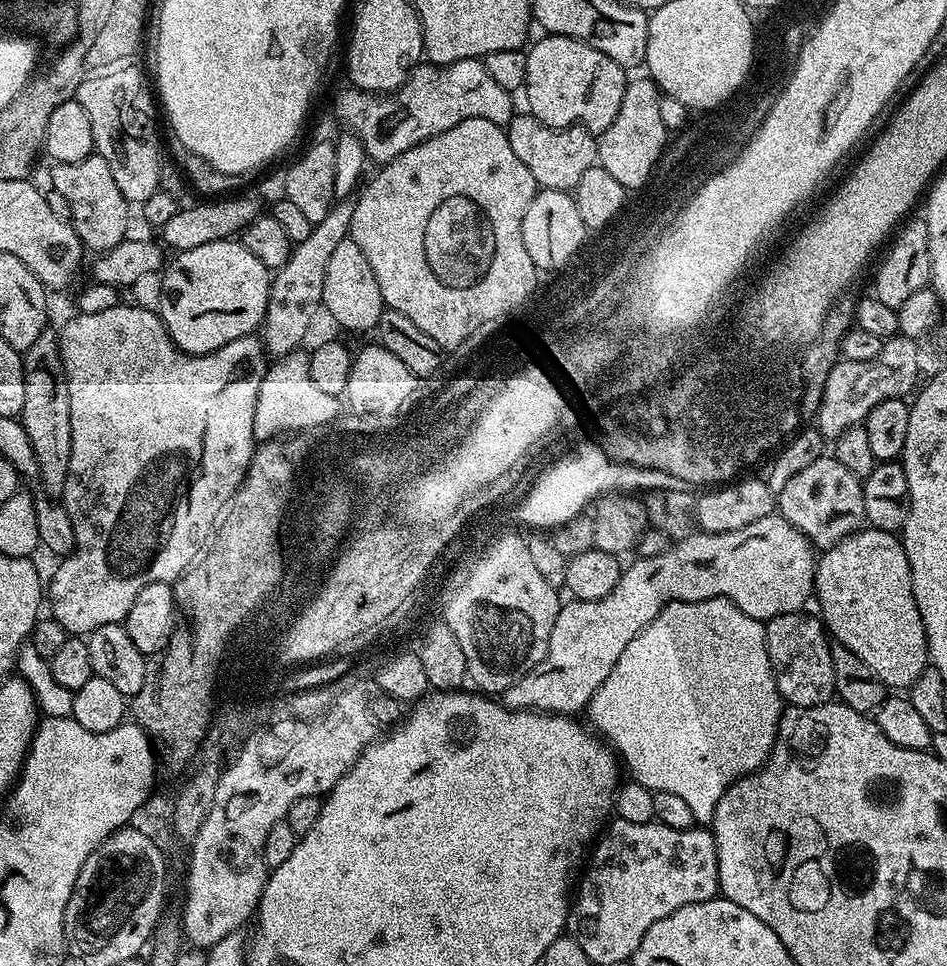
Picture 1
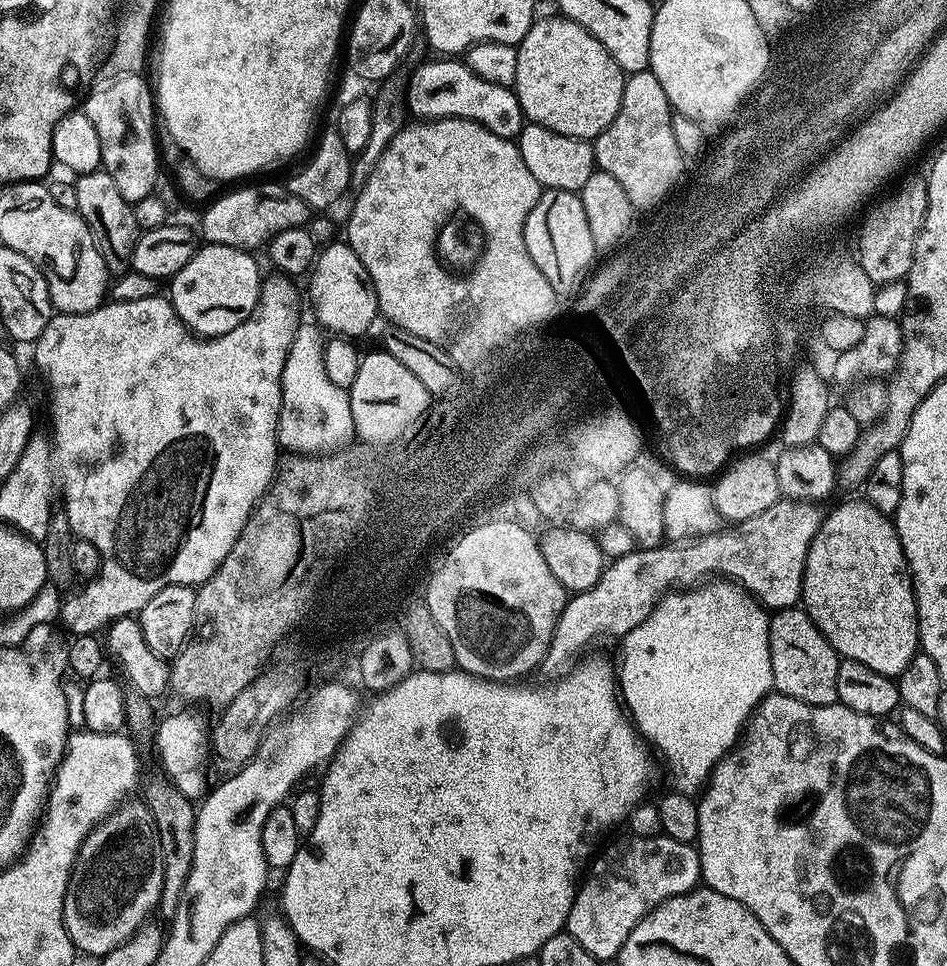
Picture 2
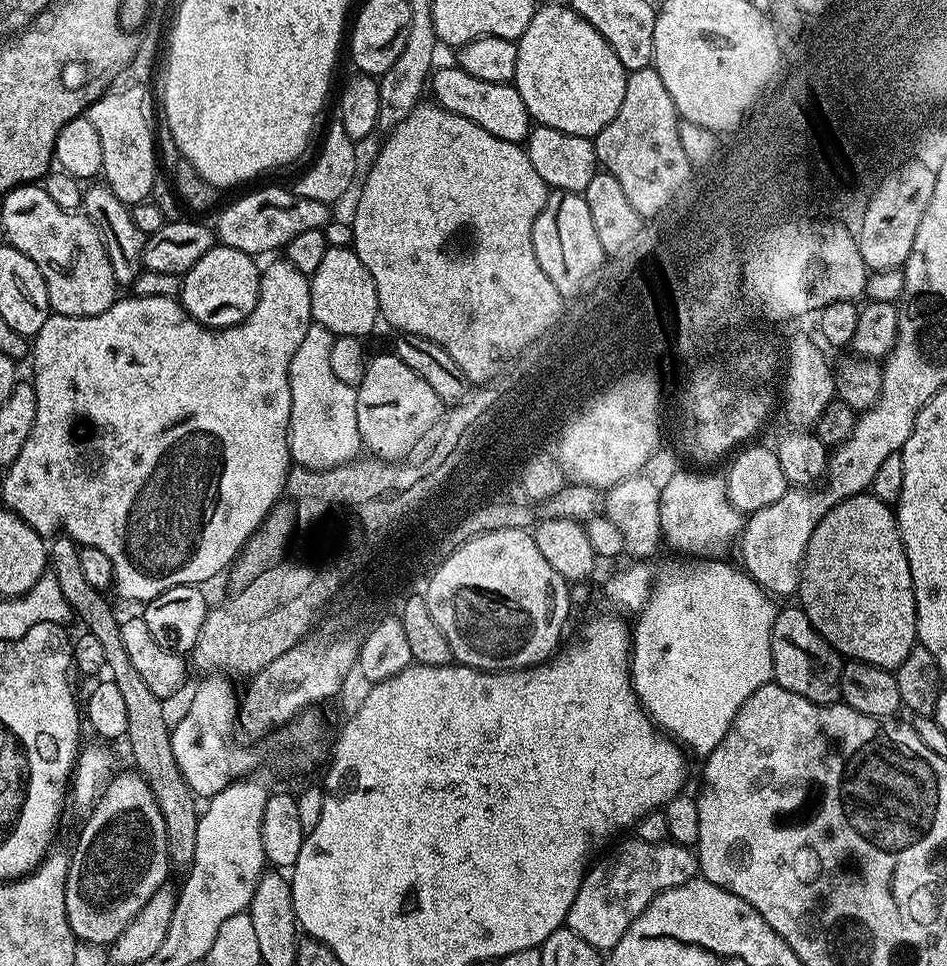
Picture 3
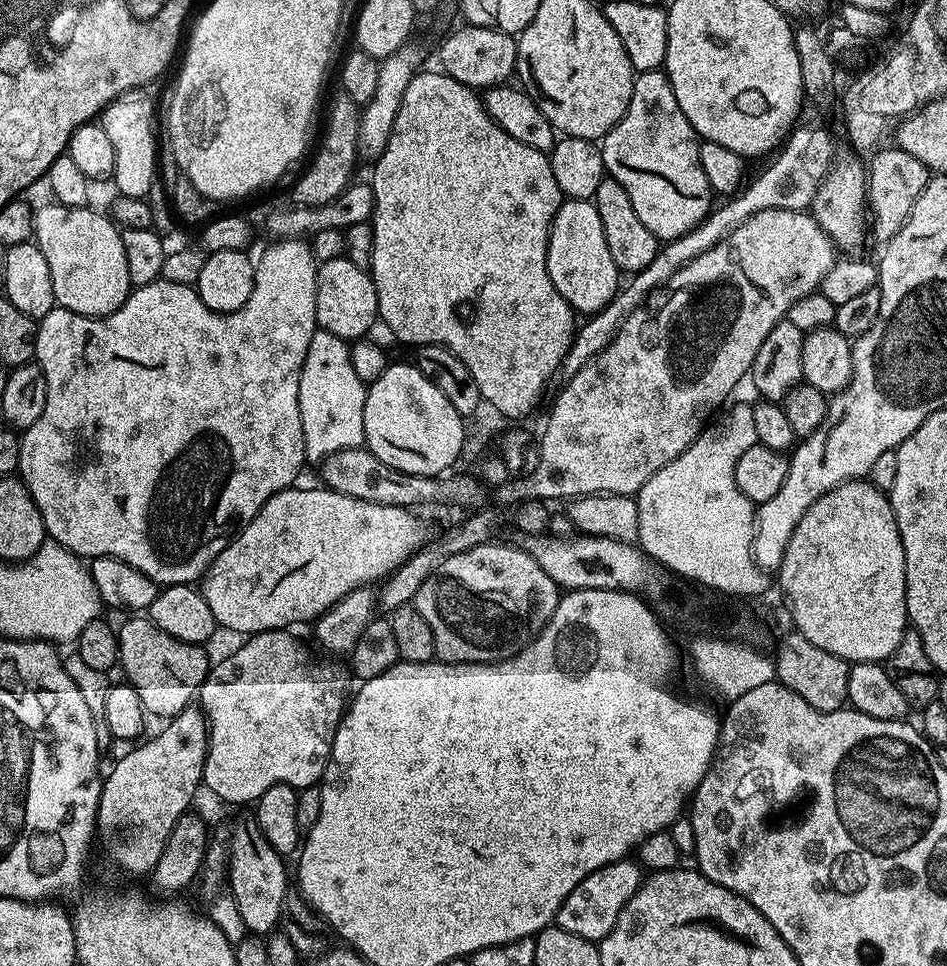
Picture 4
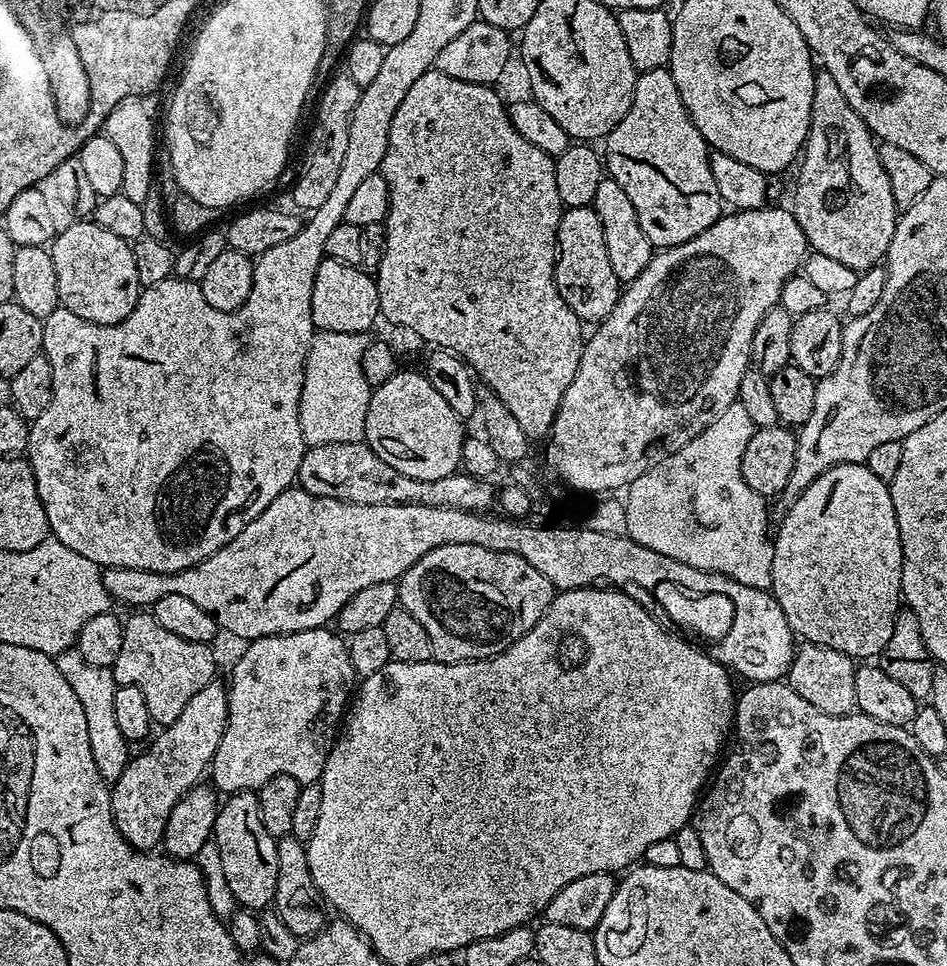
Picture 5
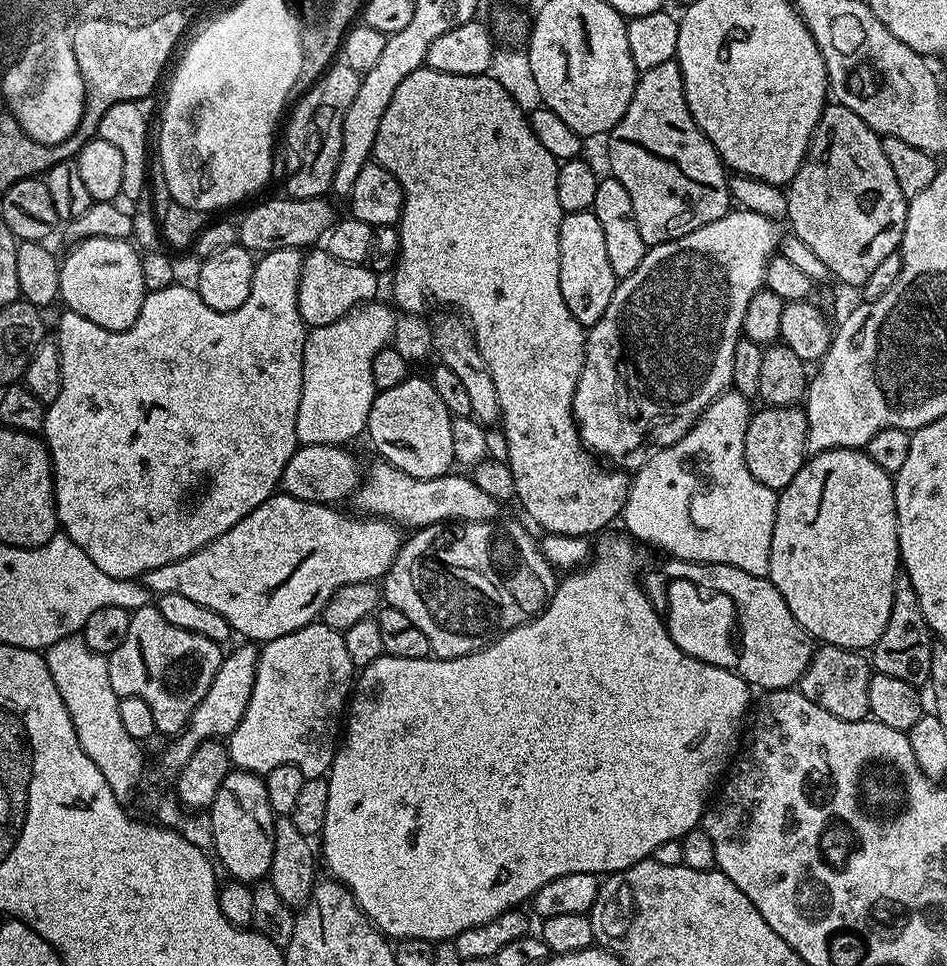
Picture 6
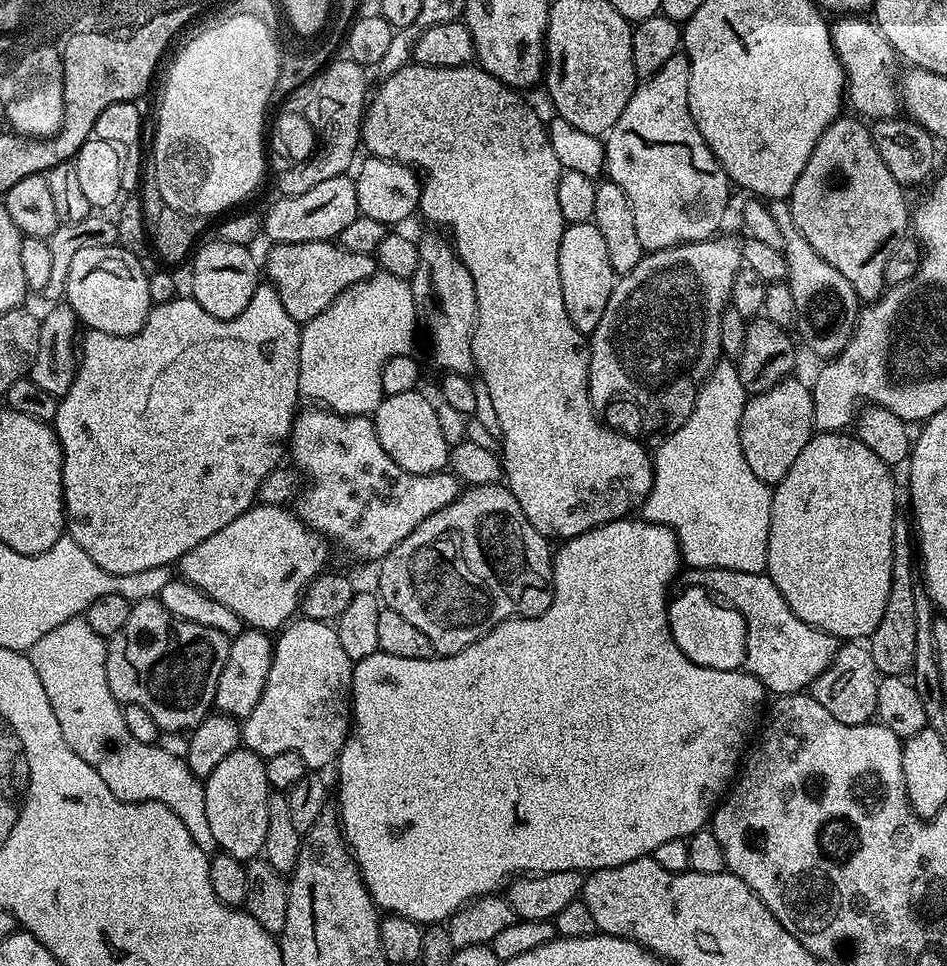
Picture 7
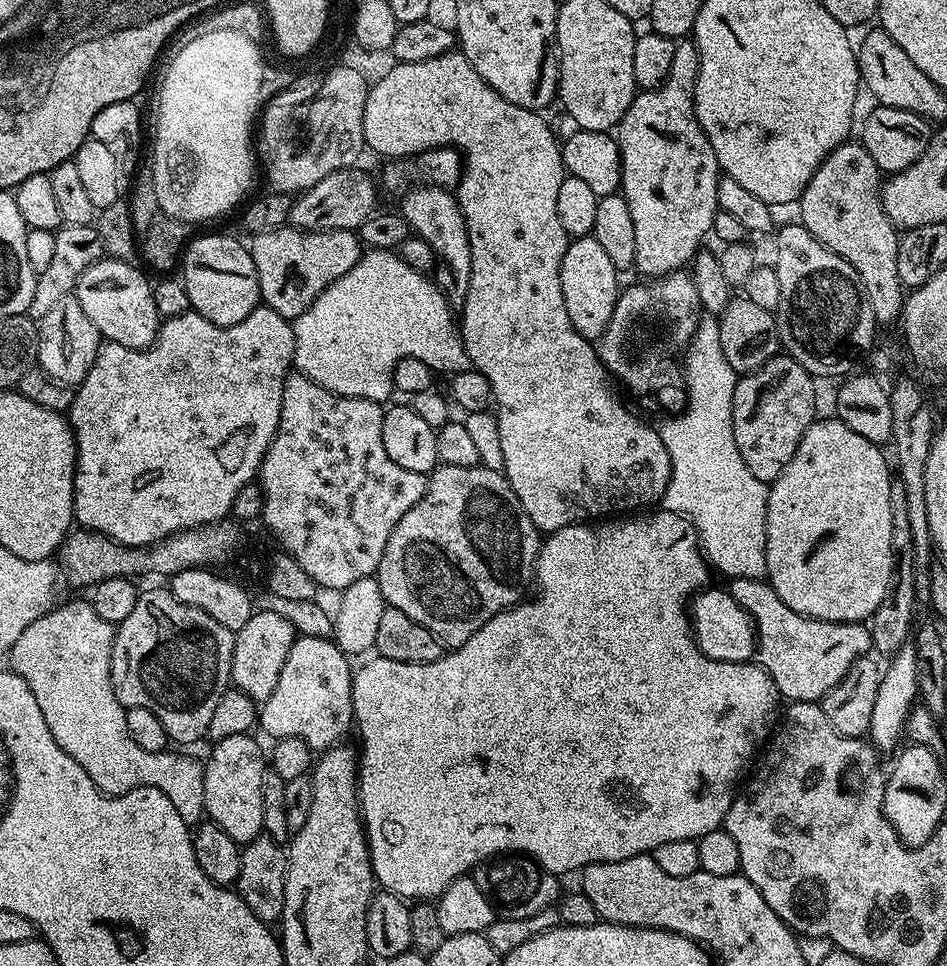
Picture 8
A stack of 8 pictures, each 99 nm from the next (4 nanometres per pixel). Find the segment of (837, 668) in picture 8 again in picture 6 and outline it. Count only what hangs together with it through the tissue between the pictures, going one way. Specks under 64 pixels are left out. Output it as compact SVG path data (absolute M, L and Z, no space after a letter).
M673 558L665 560L664 572L669 581L682 579L692 582L701 590L726 595L733 602L738 617L739 653L734 668L748 685L756 687L757 684L758 687L764 688L763 690L779 690L799 685L806 666L812 661L814 641L808 635L808 631L794 618L794 614L790 614L790 606L786 606L786 598L782 598L782 594L778 594L772 580L767 576L756 577L754 574L746 573L745 570L740 570L737 566L723 565L722 562L704 564Z

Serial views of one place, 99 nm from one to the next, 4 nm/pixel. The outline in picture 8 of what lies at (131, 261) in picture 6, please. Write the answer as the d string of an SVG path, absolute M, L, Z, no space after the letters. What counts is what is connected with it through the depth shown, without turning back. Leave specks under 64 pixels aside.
M111 258L95 260L78 278L74 295L78 298L86 318L94 322L94 326L100 331L105 341L121 344L127 348L149 348L156 340L156 331L160 329L162 317L157 314L154 306L154 294L150 280L147 280L134 265L135 263L126 260Z

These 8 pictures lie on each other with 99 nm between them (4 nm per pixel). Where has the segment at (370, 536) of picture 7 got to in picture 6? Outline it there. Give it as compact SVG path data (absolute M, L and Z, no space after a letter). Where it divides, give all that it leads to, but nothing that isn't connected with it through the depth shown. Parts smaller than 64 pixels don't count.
M377 459L377 464L367 466L362 483L354 493L355 511L364 518L379 518L391 522L404 530L419 530L443 525L445 522L463 522L466 520L495 521L501 505L486 490L481 490L472 481L471 475L439 476L423 480L414 478L398 470L387 460Z

